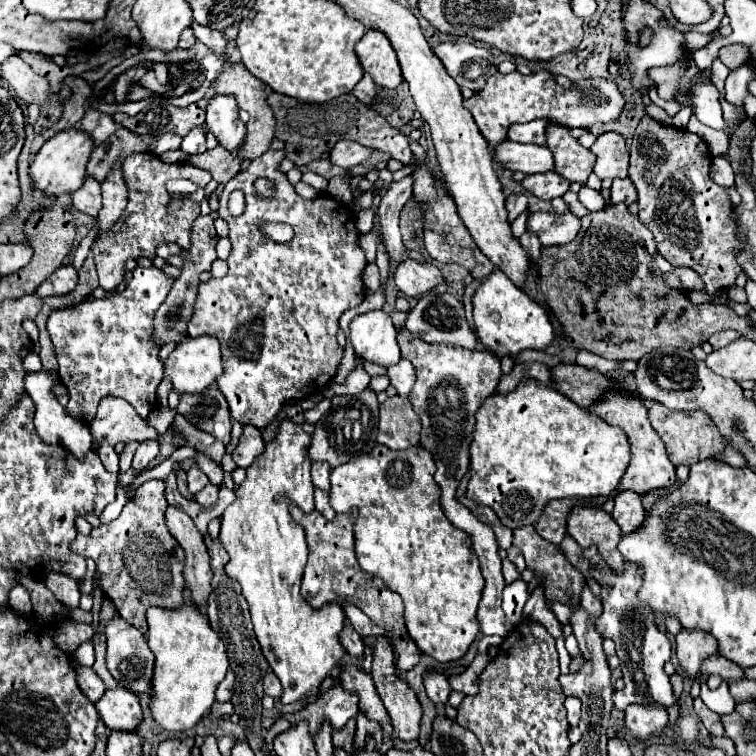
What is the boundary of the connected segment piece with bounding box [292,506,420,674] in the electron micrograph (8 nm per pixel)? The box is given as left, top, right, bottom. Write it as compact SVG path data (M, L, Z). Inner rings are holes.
M298 506L292 508L292 518L306 530L306 540L308 540L308 550L310 550L308 564L306 564L304 576L302 576L302 596L314 608L320 608L328 602L336 602L342 606L346 606L346 604L358 606L374 624L378 624L380 628L386 630L386 634L394 642L394 650L398 654L396 666L402 674L406 674L420 662L420 650L414 644L414 640L410 640L410 634L406 632L402 598L396 592L388 590L380 578L364 572L356 562L354 516L358 516L358 510L354 510L352 514L338 514L334 518L334 522L328 522L316 510L310 514L304 514L302 510L298 510Z

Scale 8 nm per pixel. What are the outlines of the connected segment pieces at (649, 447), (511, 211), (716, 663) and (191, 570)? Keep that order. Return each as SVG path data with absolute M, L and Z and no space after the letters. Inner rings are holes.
M606 392L606 396L602 396L602 400L596 400L594 404L590 404L588 410L594 412L596 416L600 416L602 420L606 420L608 424L622 428L628 436L632 460L620 480L618 490L632 490L636 494L646 494L650 490L666 488L676 482L674 464L670 464L670 458L666 456L660 436L654 432L654 428L650 428L650 422L646 416L648 408L640 394L636 394L636 392Z
M512 194L512 196L508 196L506 198L508 222L514 222L526 208L528 208L528 198L524 194Z
M716 654L716 656L710 656L702 664L702 678L700 678L700 682L704 680L704 676L720 676L726 682L736 682L736 680L744 678L744 670L738 668L734 662L722 658L720 654Z
M168 506L166 510L166 524L170 534L178 540L178 544L186 552L184 562L184 580L186 580L186 592L190 594L190 602L198 610L206 610L206 600L210 596L210 580L212 580L212 568L210 568L210 556L206 552L206 544L198 528L194 526L192 518L184 514L178 508Z

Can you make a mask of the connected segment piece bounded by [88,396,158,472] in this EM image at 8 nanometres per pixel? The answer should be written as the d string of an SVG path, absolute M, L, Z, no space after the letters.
M112 396L100 400L96 416L88 428L98 444L98 456L108 472L118 472L118 454L114 452L116 442L144 442L158 438L156 430L148 426L126 400Z

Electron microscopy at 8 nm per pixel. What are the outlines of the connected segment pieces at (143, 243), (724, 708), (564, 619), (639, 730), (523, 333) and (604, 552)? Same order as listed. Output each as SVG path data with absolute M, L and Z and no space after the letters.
M150 152L128 156L122 164L122 172L124 172L126 188L128 188L126 212L122 214L122 220L118 220L114 230L110 230L106 236L102 236L102 240L96 240L92 244L100 286L104 290L114 290L122 282L128 260L136 260L142 256L152 260L156 258L156 248L162 244L170 244L170 242L176 242L182 250L190 248L192 244L190 228L192 228L192 222L200 214L200 206L194 204L192 200L184 200L184 204L176 212L170 212L168 210L170 194L166 192L166 182L174 178L186 178L198 186L206 186L212 180L210 172L202 168L196 168L188 162L166 164Z
M722 682L722 684L718 686L718 690L702 688L700 698L706 702L706 706L708 706L710 710L714 710L714 712L720 714L720 716L732 712L734 706L736 706L734 700L732 700L732 696L730 696L730 692L728 692L728 684L726 684L726 682Z
M554 602L550 608L552 608L552 612L556 614L556 618L558 618L562 624L568 624L568 616L572 614L572 606L568 606L568 604L560 604L560 602Z
M630 704L630 708L626 708L624 714L624 724L630 736L640 742L646 742L648 738L660 734L668 724L668 712L660 706Z
M498 268L486 280L480 282L476 292L472 294L472 306L478 338L496 356L516 356L522 350L542 350L556 336L546 310L534 300L530 300L526 292L514 286L512 280Z
M572 508L568 516L568 534L582 546L598 546L600 556L606 560L606 564L614 572L624 570L622 554L618 552L618 542L622 536L622 530L614 522L610 514L606 514L602 508Z

